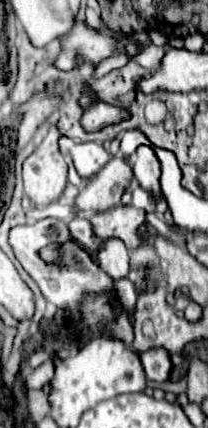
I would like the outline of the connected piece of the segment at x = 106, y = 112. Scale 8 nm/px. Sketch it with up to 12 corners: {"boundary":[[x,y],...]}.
{"boundary":[[88,83],[78,105],[86,133],[130,119],[126,107],[96,99]]}

